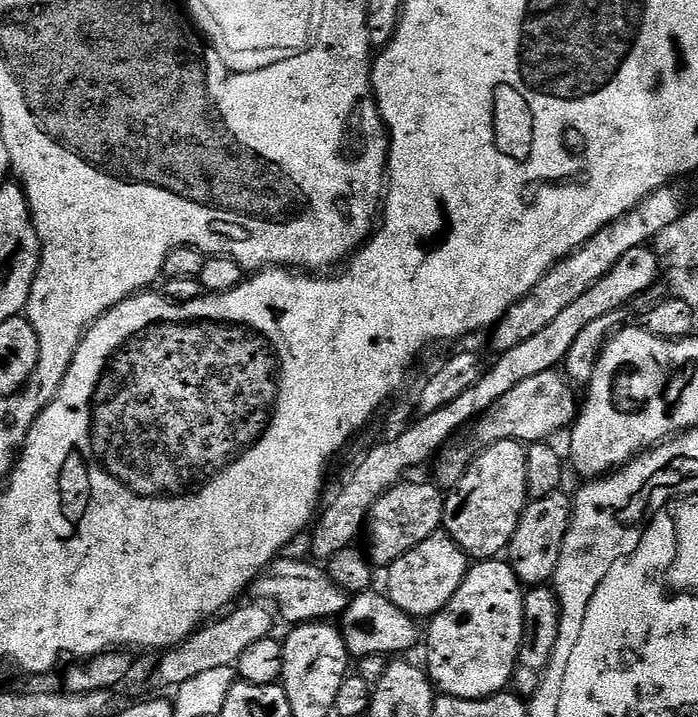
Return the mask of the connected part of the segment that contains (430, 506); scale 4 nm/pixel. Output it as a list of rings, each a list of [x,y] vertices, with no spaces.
[[[412,478],[396,484],[368,512],[366,521],[366,537],[368,536],[367,555],[373,565],[387,566],[393,564],[402,554],[414,550],[426,538],[441,531],[444,522],[445,493],[435,483],[419,484]]]

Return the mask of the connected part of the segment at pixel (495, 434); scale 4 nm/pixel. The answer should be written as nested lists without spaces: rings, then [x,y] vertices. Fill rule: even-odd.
[[[560,370],[534,374],[526,382],[518,382],[514,390],[484,413],[479,421],[481,445],[497,444],[500,440],[518,440],[525,445],[547,441],[555,432],[571,429],[578,415],[578,400],[573,385]]]

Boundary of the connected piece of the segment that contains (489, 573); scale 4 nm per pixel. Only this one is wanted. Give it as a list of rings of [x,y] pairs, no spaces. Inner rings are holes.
[[[507,559],[481,560],[469,567],[462,586],[426,628],[426,671],[437,693],[481,700],[511,685],[524,637],[524,593]]]

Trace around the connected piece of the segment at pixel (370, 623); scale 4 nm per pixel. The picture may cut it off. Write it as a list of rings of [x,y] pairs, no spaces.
[[[376,590],[357,592],[351,597],[343,615],[339,617],[338,627],[344,636],[349,657],[361,658],[368,655],[406,654],[409,649],[417,647],[422,640],[422,628],[419,628],[417,617],[406,614],[394,606],[387,595],[376,593]]]

